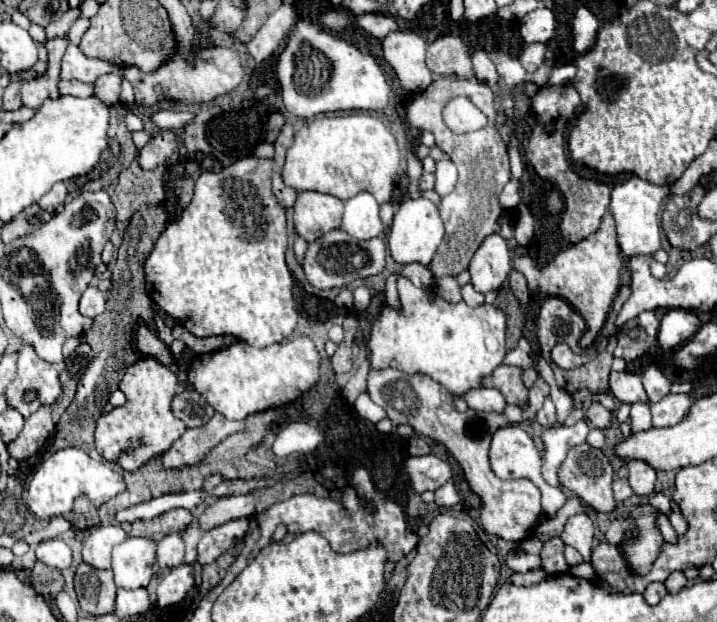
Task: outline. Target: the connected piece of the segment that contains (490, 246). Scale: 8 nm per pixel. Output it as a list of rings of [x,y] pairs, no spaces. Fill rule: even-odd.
[[[489,235],[471,259],[469,273],[477,291],[497,291],[509,277],[511,257],[509,245],[501,235]]]

